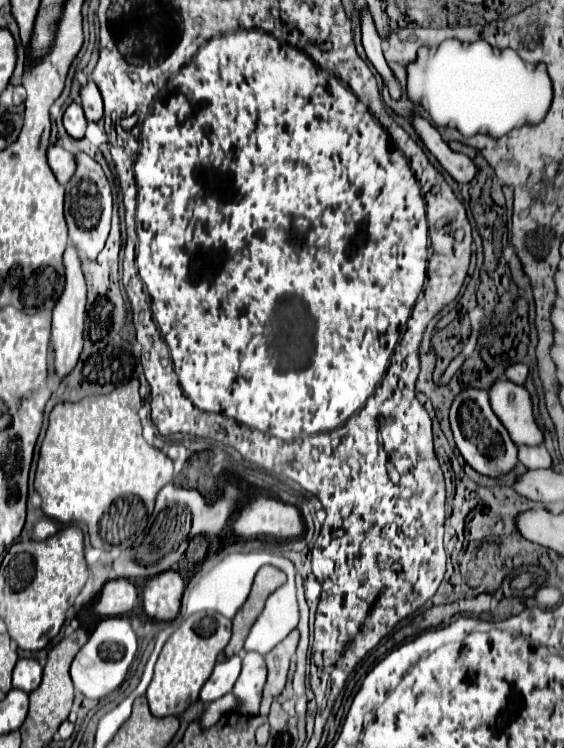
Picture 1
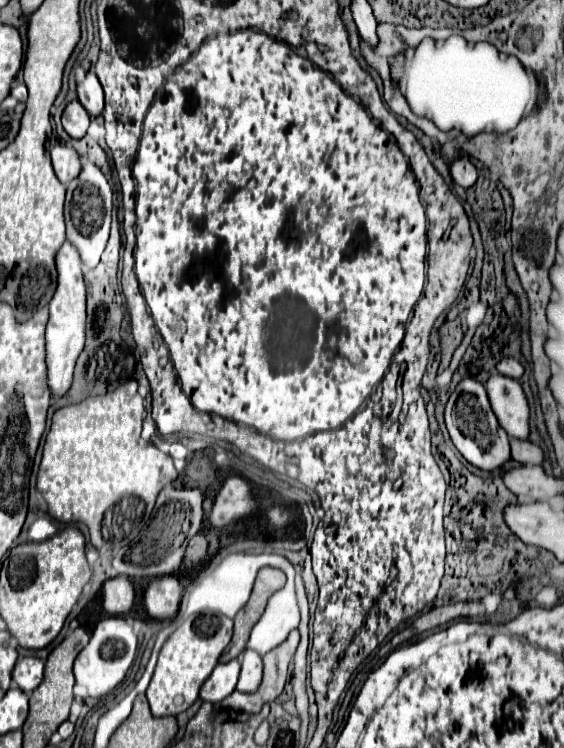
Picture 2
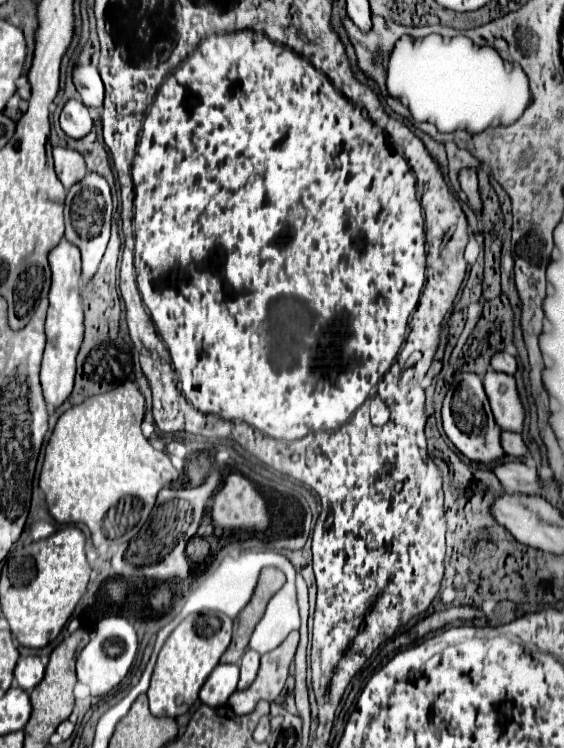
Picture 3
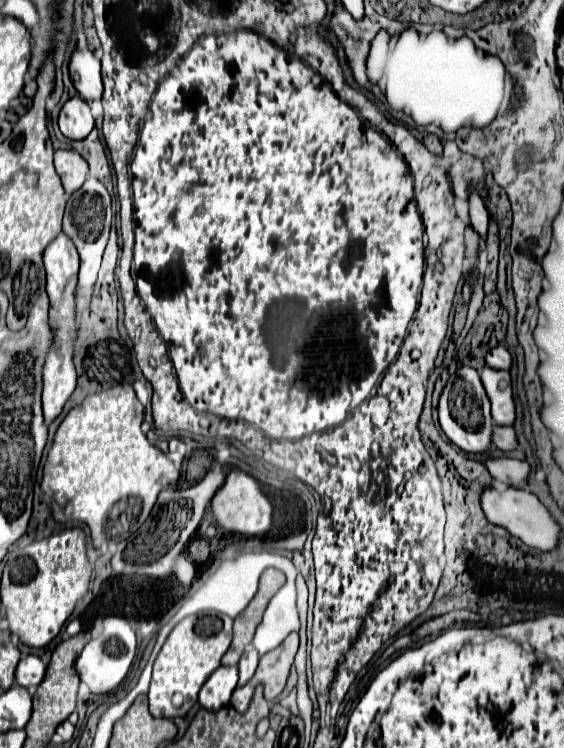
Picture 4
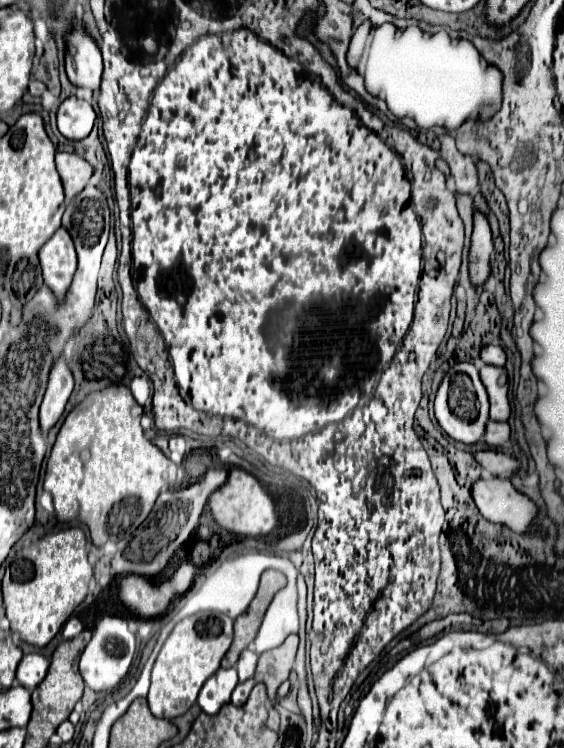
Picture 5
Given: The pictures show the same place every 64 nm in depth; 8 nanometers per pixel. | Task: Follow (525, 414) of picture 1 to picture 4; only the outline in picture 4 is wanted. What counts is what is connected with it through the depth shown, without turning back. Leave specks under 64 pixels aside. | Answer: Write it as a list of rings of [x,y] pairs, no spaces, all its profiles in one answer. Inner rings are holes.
[[[484,368],[482,384],[492,402],[492,418],[498,426],[514,426],[516,422],[516,404],[512,396],[512,380],[506,370]]]

